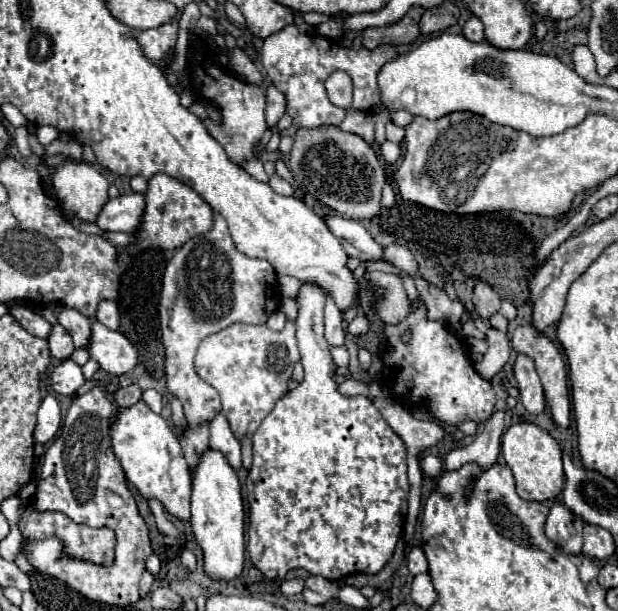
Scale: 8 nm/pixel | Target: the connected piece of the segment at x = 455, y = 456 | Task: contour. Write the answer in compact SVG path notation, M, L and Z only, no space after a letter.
M495 411L485 423L483 431L473 439L471 445L461 449L451 450L446 457L445 464L448 471L457 470L465 463L479 463L483 469L491 467L499 455L499 443L503 433L503 411Z

